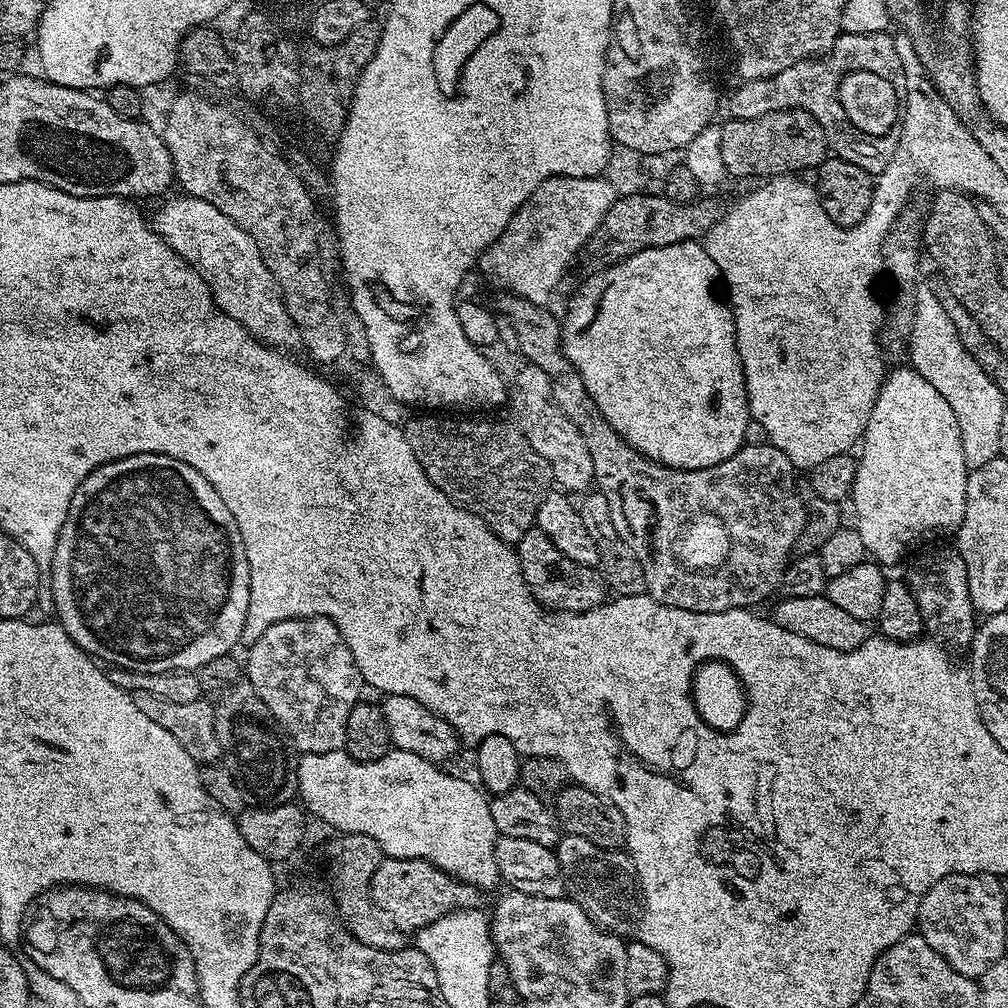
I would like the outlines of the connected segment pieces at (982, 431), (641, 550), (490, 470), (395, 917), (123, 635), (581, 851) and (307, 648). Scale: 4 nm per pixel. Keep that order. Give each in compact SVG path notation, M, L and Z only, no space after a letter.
M917 283L916 309L912 312L912 332L906 336L906 352L912 355L910 366L942 398L950 410L954 410L954 418L958 418L958 430L962 434L962 454L969 470L978 466L986 466L986 462L996 459L1000 455L998 450L998 433L1002 423L1002 410L1006 407L1006 397L1002 390L988 375L983 363L974 355L971 347L964 345L965 340L957 332L954 322L950 322L950 314L942 310L942 302L938 302L936 289L930 283Z
M519 298L509 299L509 304L505 306L504 312L508 315L508 320L512 323L512 328L516 331L516 344L520 347L520 352L525 357L527 363L538 366L538 370L542 370L546 374L546 378L550 378L550 390L554 390L554 402L558 402L558 406L562 410L562 414L566 414L566 418L570 418L570 422L574 422L574 426L578 426L578 430L582 434L582 438L586 438L586 450L590 450L590 462L594 462L594 484L595 487L604 495L606 502L610 502L610 518L614 522L614 530L618 530L618 538L622 538L622 542L626 542L626 546L630 546L630 550L638 558L638 562L642 566L642 574L646 574L646 592L647 595L653 596L658 602L662 602L671 608L678 610L690 610L691 612L725 612L726 610L734 610L735 608L755 609L755 604L763 602L767 596L775 597L780 585L780 578L785 570L788 569L790 555L796 546L796 540L802 534L804 529L804 517L806 515L806 504L796 493L796 476L797 469L793 468L790 458L786 458L786 454L782 454L782 450L778 450L772 444L745 444L743 448L739 448L737 452L730 458L726 458L722 462L718 462L714 466L706 466L702 470L682 470L681 468L667 468L665 464L655 464L652 460L648 460L638 450L634 450L634 446L630 446L618 434L618 430L614 430L614 426L610 426L610 422L606 422L606 418L602 414L602 410L598 410L598 405L594 403L594 398L590 398L590 390L586 390L586 382L582 382L582 374L578 374L576 367L570 362L570 358L566 358L564 347L560 341L560 329L562 327L558 316L552 312L547 312L547 307L531 304Z
M440 414L420 415L424 416L403 421L402 427L406 442L410 442L410 450L414 450L414 458L418 458L426 478L430 478L438 490L453 497L458 507L485 520L488 523L487 531L493 537L509 542L520 540L526 530L534 527L538 506L554 484L546 458L542 458L542 454L538 454L538 450L526 442L515 423L507 424L504 420L443 420Z
M394 858L381 860L372 879L372 900L392 919L394 926L406 934L415 934L420 929L438 922L446 914L466 908L479 909L481 889L472 884L463 884L449 872L442 871L418 858Z
M153 452L134 454L121 460L112 460L89 472L70 502L66 522L58 534L50 571L56 603L55 619L83 652L112 668L125 668L131 672L198 670L206 662L214 662L214 658L229 655L233 651L232 647L241 643L240 635L246 622L246 610L250 606L250 566L246 562L242 534L238 534L238 522L234 522L234 514L226 510L226 502L218 498L218 490L214 490L214 486L206 482L201 472L194 470L194 466L186 466L186 462L178 462L178 458L173 456Z
M567 834L561 835L554 849L556 861L560 867L560 874L564 878L564 891L567 899L582 906L584 913L605 932L615 932L617 936L627 937L627 932L637 931L644 915L644 902L640 891L640 879L632 857L627 851L615 848L594 846L594 842L586 842L586 838L578 838Z
M328 616L290 618L274 622L266 626L266 630L262 630L262 638L255 640L247 651L247 683L252 685L260 701L270 710L291 747L300 754L341 751L346 738L346 718L350 718L350 710L354 710L354 706L362 700L362 681L354 662L354 654L350 654L350 646L346 646L338 626L334 626Z

